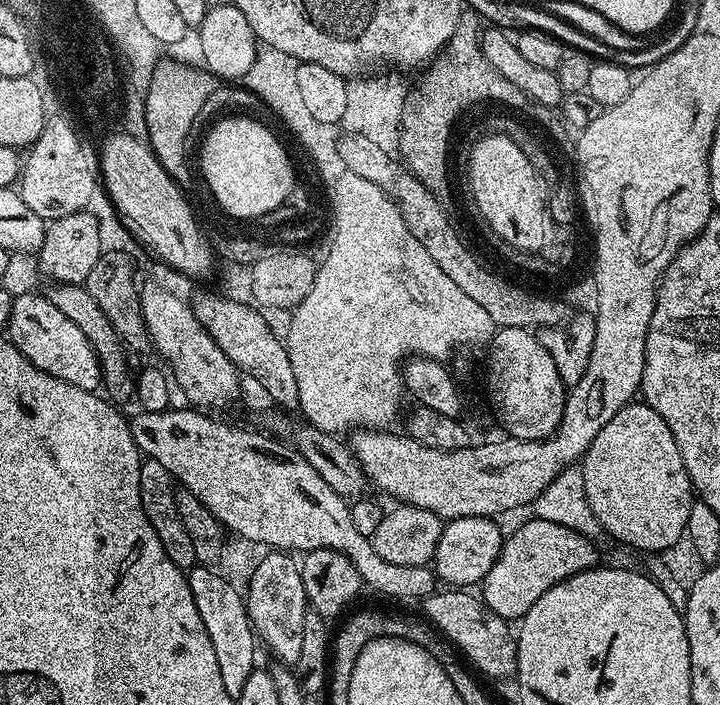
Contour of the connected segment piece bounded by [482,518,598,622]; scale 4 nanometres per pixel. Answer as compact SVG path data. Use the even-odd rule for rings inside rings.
M529 519L521 528L514 529L512 536L510 532L504 541L504 549L498 554L494 566L490 566L490 574L486 574L482 581L484 605L509 622L523 618L530 606L534 606L534 602L546 594L546 590L598 564L596 544L582 533L556 522Z

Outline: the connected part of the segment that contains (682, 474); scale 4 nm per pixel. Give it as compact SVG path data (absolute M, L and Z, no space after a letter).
M633 402L618 410L618 414L614 414L614 418L610 418L610 422L598 430L598 438L590 442L582 457L582 467L590 510L596 515L605 533L609 532L614 539L640 552L654 552L650 554L663 554L667 548L685 539L690 506L694 499L692 479L688 477L670 426L662 422L662 418L650 405Z

